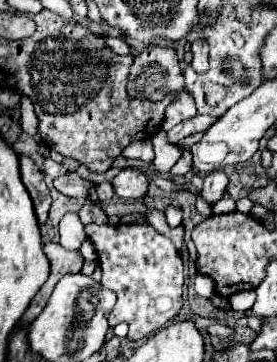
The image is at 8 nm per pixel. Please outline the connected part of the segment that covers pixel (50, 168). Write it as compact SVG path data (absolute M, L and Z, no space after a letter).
M46 158L42 170L44 170L45 175L52 178L62 176L62 174L66 174L69 171L66 166L54 162L52 158Z

